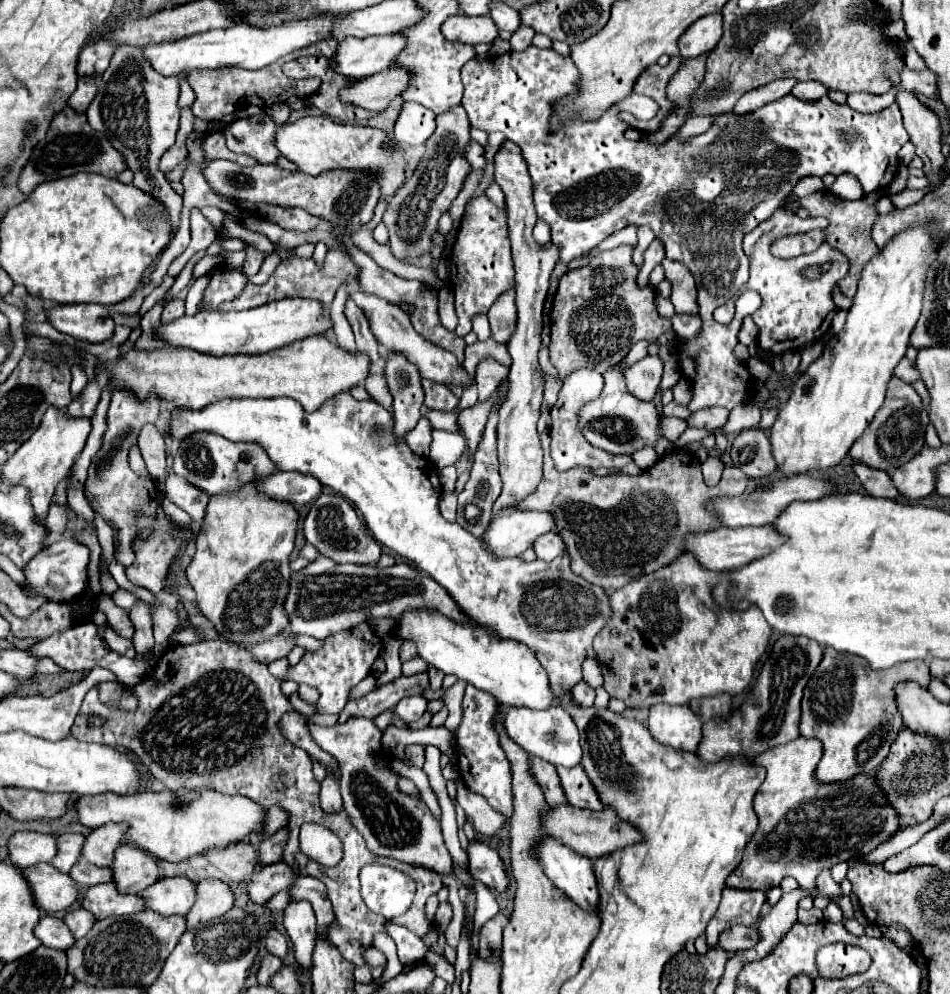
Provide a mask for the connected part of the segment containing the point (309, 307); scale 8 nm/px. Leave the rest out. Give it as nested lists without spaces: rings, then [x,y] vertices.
[[[284,298],[244,312],[208,312],[208,314],[198,312],[196,316],[182,316],[176,322],[160,326],[160,334],[172,346],[224,356],[224,354],[266,354],[284,348],[294,340],[326,334],[332,330],[332,326],[334,324],[326,316],[324,306],[320,302],[306,298]]]

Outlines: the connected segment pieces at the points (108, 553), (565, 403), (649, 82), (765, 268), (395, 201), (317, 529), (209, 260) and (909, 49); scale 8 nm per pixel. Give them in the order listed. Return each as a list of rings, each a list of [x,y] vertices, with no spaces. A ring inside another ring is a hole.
[[[95,514],[94,524],[97,538],[102,548],[101,555],[103,557],[104,566],[100,567],[100,572],[108,570],[108,566],[113,558],[114,545],[112,529],[108,523],[99,515]]]
[[[576,370],[572,372],[572,376],[568,376],[568,382],[562,386],[556,406],[552,406],[550,410],[551,424],[550,424],[550,438],[551,438],[551,456],[556,468],[560,471],[566,471],[573,467],[584,466],[591,469],[597,468],[624,468],[626,464],[632,462],[632,456],[626,454],[610,454],[602,448],[592,446],[584,434],[580,432],[578,426],[578,412],[580,406],[586,406],[588,402],[594,402],[600,398],[604,388],[604,376],[596,370]]]
[[[670,58],[670,64],[668,66],[660,66],[660,64],[654,64],[654,66],[648,66],[638,78],[636,78],[636,84],[634,84],[634,92],[638,92],[638,94],[644,94],[644,96],[650,96],[658,106],[660,106],[660,110],[658,110],[656,116],[652,118],[652,120],[648,120],[648,122],[642,122],[642,120],[636,120],[634,116],[622,116],[624,118],[624,122],[628,124],[628,126],[632,126],[632,128],[640,128],[642,132],[652,132],[652,130],[656,130],[658,126],[660,126],[660,122],[662,122],[662,118],[666,118],[666,114],[670,112],[670,102],[666,100],[666,84],[668,84],[668,80],[670,80],[670,76],[678,70],[678,66],[680,66],[680,58]]]
[[[778,210],[772,214],[772,218],[768,218],[766,222],[762,222],[760,226],[756,226],[752,232],[744,236],[744,254],[750,258],[750,280],[746,288],[756,290],[762,296],[762,306],[752,314],[752,320],[760,328],[760,336],[758,336],[760,346],[770,354],[784,354],[786,350],[794,350],[794,348],[800,350],[806,342],[816,338],[818,328],[824,322],[832,320],[834,310],[836,310],[832,302],[832,288],[838,280],[842,280],[848,274],[848,268],[850,268],[848,258],[826,242],[812,254],[802,254],[788,260],[772,256],[770,246],[774,244],[776,238],[804,234],[810,230],[824,230],[827,227],[826,218],[807,217],[806,220],[800,220],[796,214],[788,210]],[[828,260],[832,262],[832,266],[824,276],[820,276],[820,280],[808,282],[802,278],[800,270],[804,266],[824,264]]]
[[[454,106],[452,110],[436,116],[436,130],[426,142],[426,152],[418,168],[388,202],[382,218],[390,230],[390,248],[394,258],[402,260],[408,256],[424,256],[432,252],[432,234],[436,232],[436,222],[444,212],[450,210],[454,198],[472,172],[470,162],[464,158],[464,150],[470,142],[470,122],[462,106]]]
[[[320,494],[320,498],[316,498],[304,520],[304,536],[312,546],[318,548],[322,556],[328,556],[340,564],[374,564],[382,552],[380,544],[370,536],[356,510],[340,494]]]
[[[204,256],[202,260],[198,260],[198,264],[194,266],[194,272],[192,272],[192,278],[200,278],[202,274],[206,274],[212,266],[220,264],[222,262],[222,256]]]
[[[906,42],[906,66],[912,68],[912,70],[924,70],[926,68],[926,62],[924,58],[916,52],[916,48],[912,46],[912,42]]]

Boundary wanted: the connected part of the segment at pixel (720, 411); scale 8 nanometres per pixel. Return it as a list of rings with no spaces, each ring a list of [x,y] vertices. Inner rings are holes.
[[[702,408],[688,416],[688,426],[692,428],[706,428],[706,430],[718,430],[724,426],[728,418],[728,410],[724,408]]]

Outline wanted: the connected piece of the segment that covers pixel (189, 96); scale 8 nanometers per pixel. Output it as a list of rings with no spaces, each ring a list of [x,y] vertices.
[[[184,72],[184,74],[180,74],[180,100],[178,100],[178,104],[180,104],[180,108],[184,108],[184,106],[190,106],[192,102],[194,102],[194,92],[188,84],[188,72]]]

